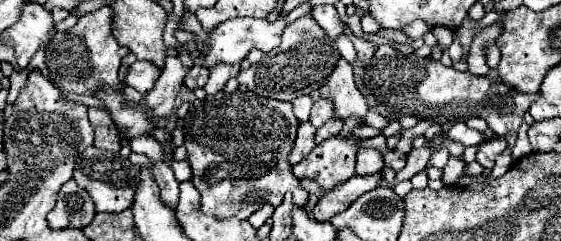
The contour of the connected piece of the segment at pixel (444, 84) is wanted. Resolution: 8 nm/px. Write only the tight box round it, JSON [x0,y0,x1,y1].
[356,45,538,147]

